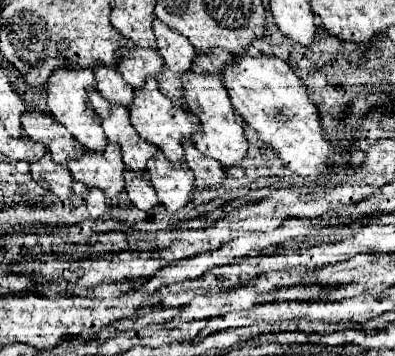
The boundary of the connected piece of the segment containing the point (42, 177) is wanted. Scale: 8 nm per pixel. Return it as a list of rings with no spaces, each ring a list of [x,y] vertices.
[[[45,152],[45,156],[31,166],[31,176],[37,184],[41,184],[43,188],[51,190],[53,194],[57,194],[61,200],[71,196],[71,184],[73,184],[73,176],[69,174],[67,166],[55,164],[49,158],[49,152]]]

